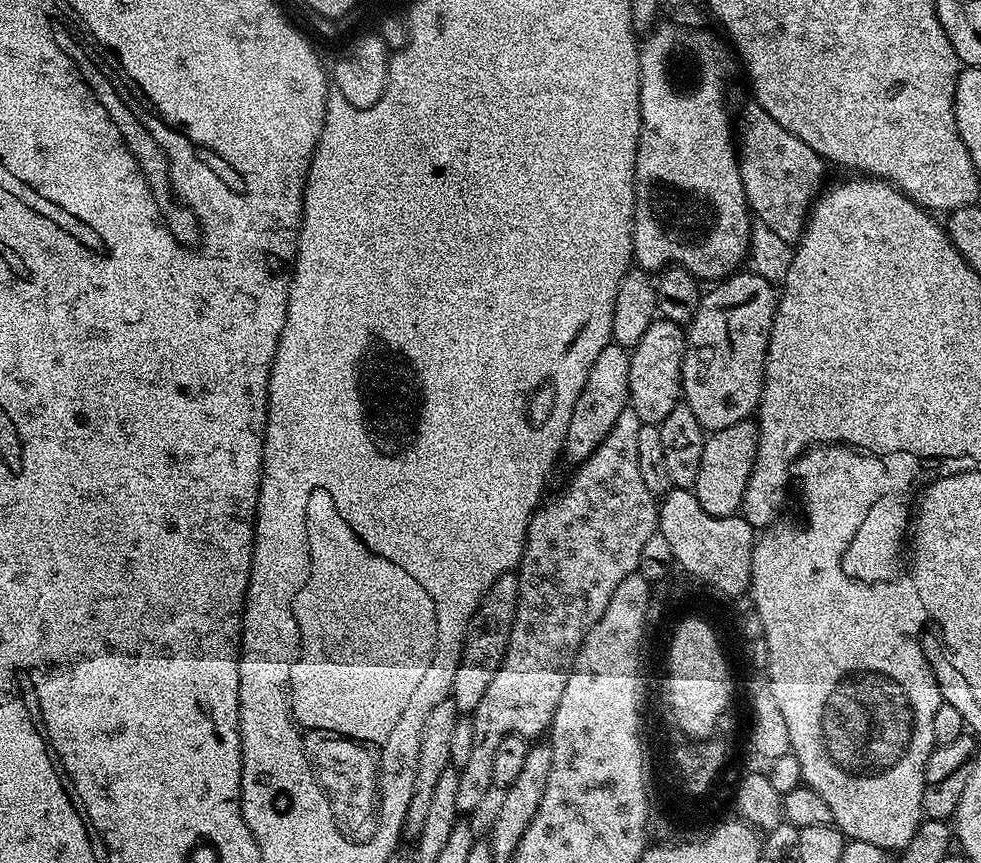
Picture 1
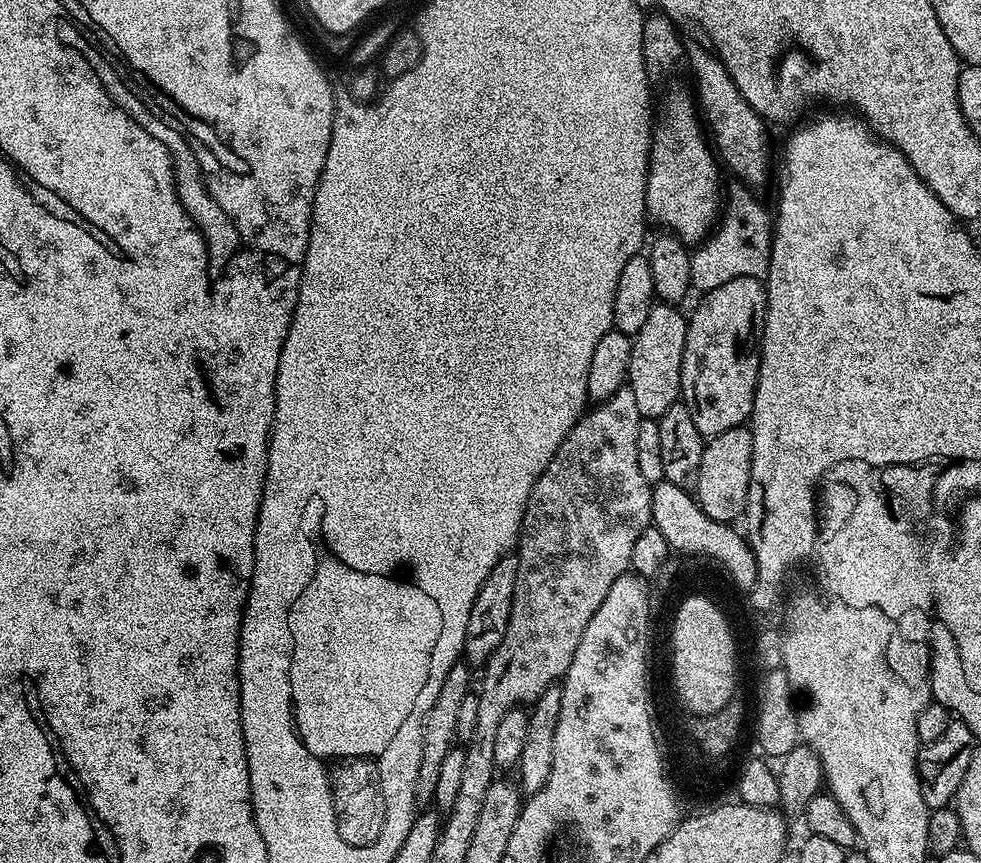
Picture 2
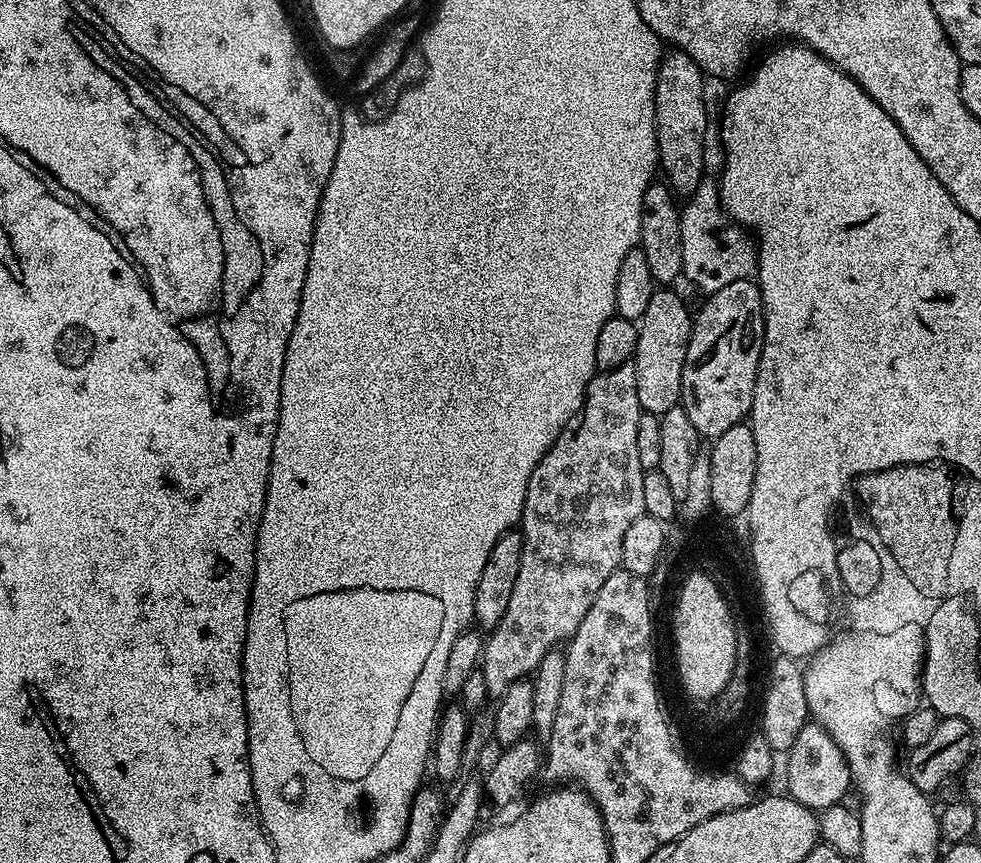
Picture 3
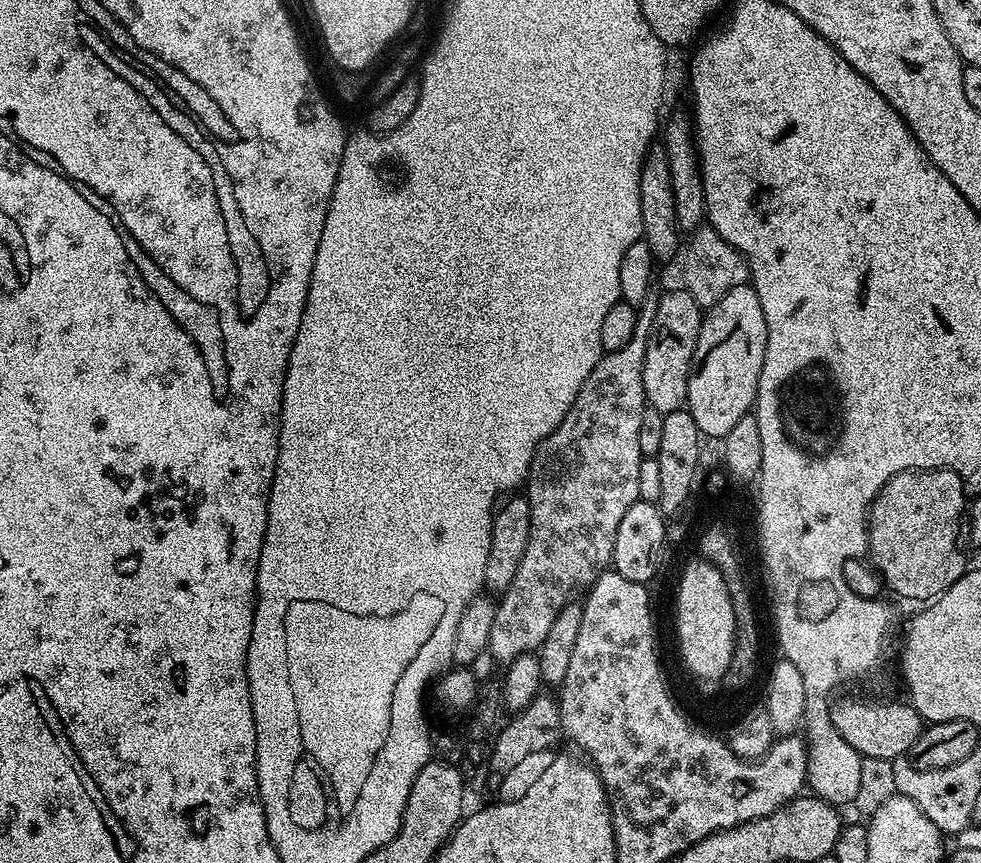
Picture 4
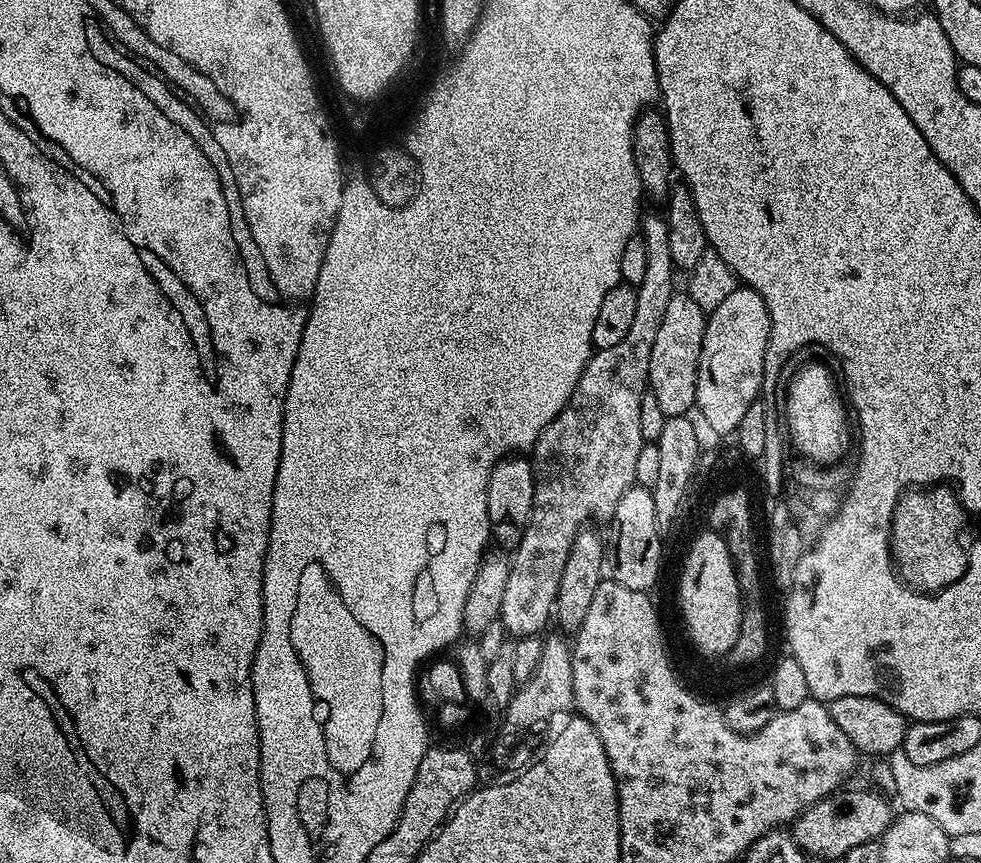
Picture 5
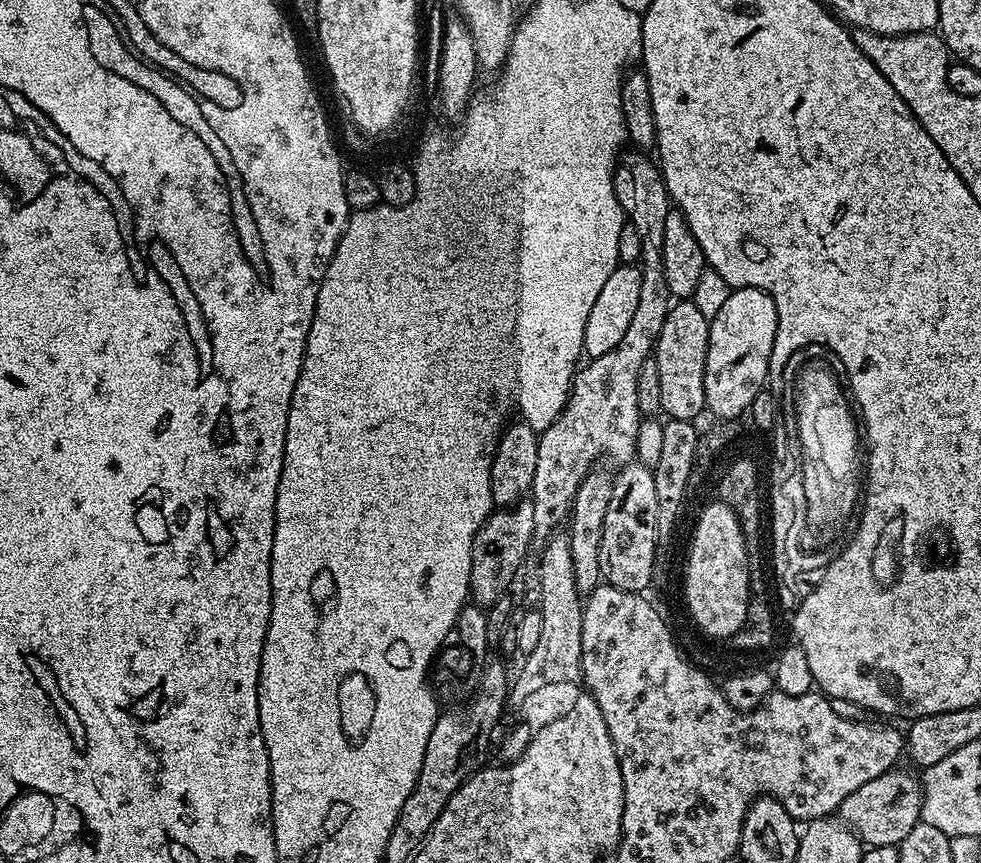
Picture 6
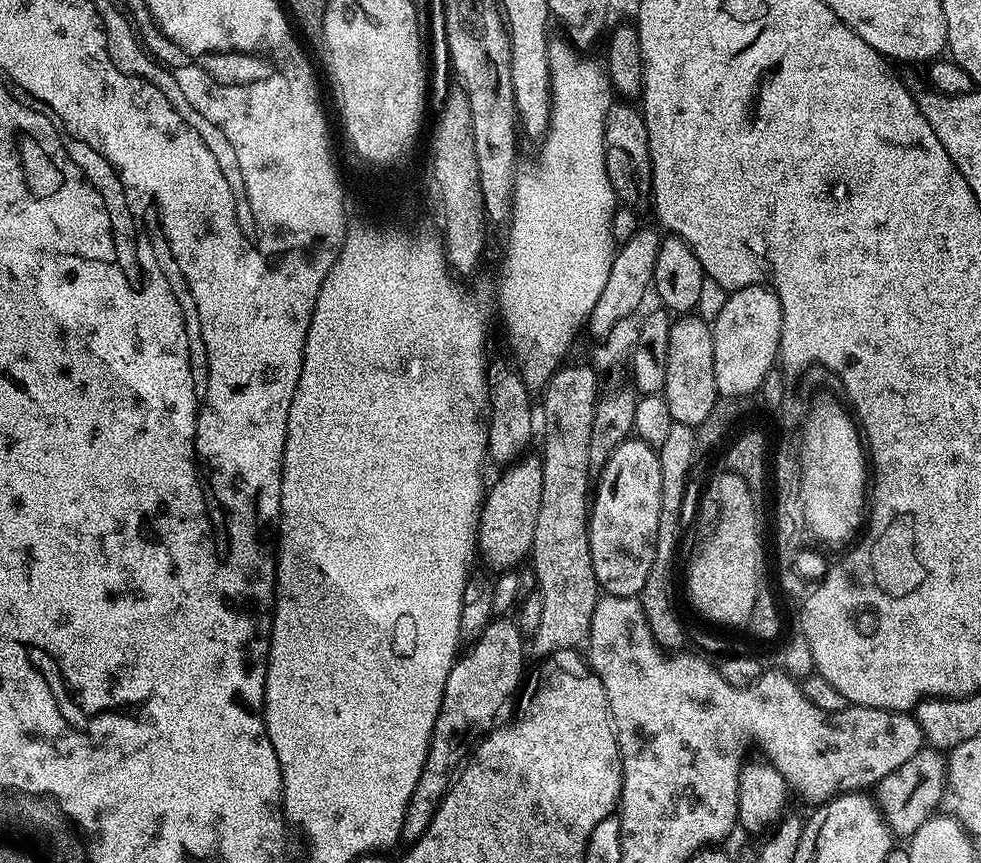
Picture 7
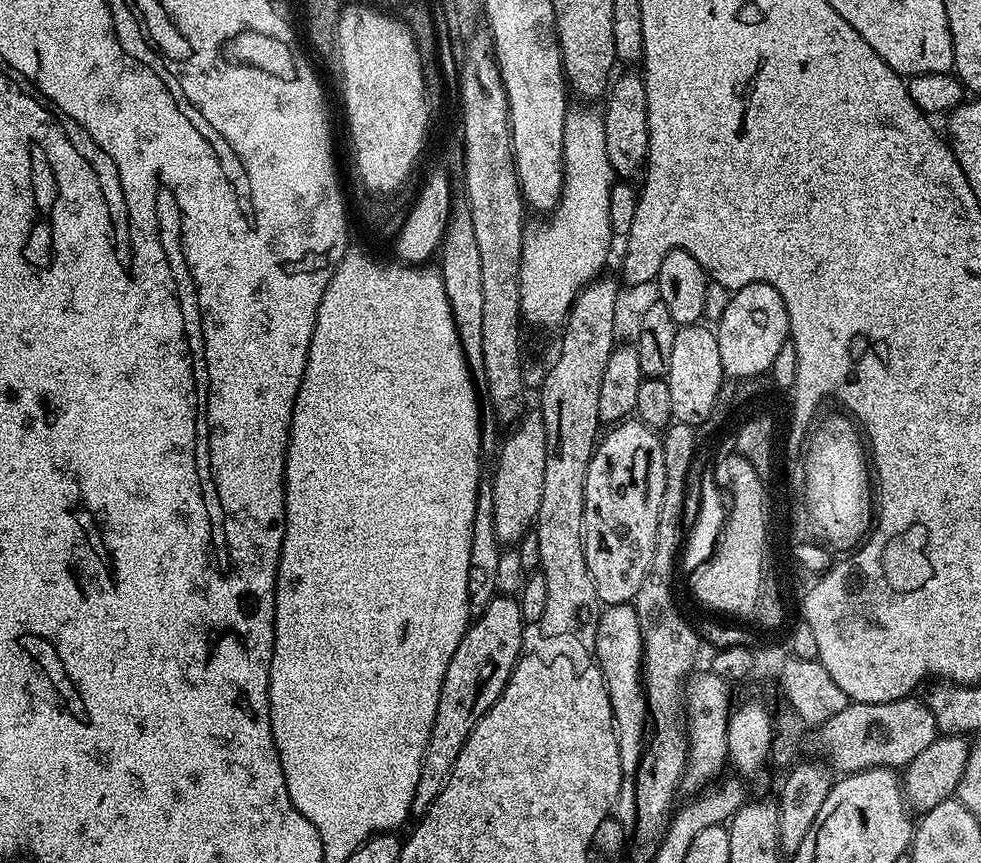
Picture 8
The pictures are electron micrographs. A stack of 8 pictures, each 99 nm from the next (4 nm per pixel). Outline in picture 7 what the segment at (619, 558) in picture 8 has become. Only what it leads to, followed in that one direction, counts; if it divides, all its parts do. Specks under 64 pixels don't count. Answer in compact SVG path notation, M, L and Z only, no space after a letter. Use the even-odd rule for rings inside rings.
M639 438L618 445L590 500L588 541L597 585L610 596L639 597L656 557L662 474L657 449Z

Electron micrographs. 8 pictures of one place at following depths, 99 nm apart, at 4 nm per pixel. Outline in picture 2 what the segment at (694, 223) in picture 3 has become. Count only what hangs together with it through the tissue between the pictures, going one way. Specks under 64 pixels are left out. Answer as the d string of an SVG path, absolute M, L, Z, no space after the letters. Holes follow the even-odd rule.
M732 182L729 188L727 185L722 215L714 231L691 253L690 278L692 288L698 290L697 293L703 294L726 282L734 282L734 278L767 277L772 257L774 224L769 209L767 212L751 194L740 182Z

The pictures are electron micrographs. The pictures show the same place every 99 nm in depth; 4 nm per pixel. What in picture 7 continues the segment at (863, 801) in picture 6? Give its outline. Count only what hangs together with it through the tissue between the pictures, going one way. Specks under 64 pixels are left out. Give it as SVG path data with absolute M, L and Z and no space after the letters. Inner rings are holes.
M921 748L914 758L906 758L898 770L886 774L880 783L875 785L874 799L880 810L884 823L892 829L893 837L910 838L932 816L937 815L944 798L944 778L946 775L946 760L937 749Z

